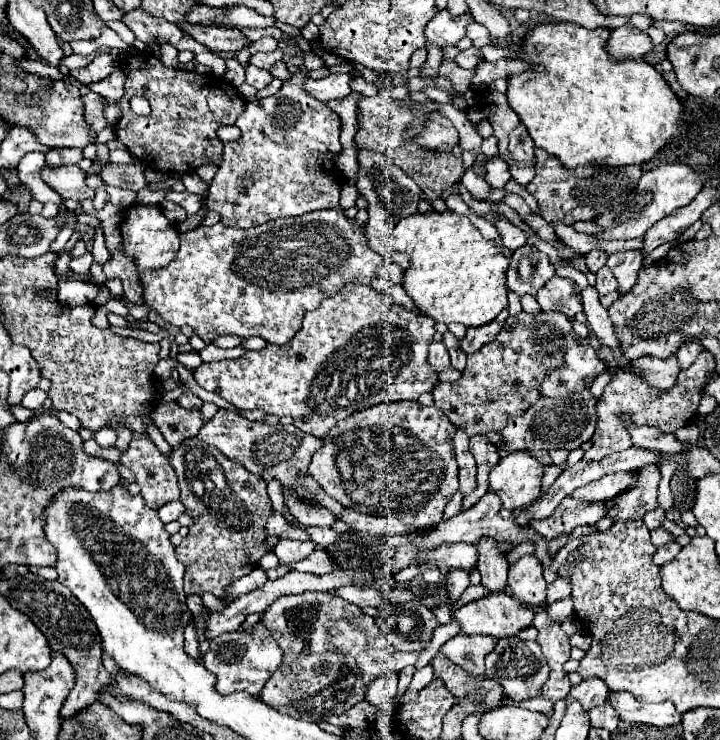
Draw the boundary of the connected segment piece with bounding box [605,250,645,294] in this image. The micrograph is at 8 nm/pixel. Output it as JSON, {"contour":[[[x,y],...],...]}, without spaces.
{"contour":[[[631,250],[631,252],[617,252],[617,254],[611,254],[607,258],[607,266],[609,270],[615,274],[617,282],[619,282],[619,290],[623,294],[627,294],[635,282],[637,282],[637,270],[641,270],[643,266],[643,252],[639,250]]]}

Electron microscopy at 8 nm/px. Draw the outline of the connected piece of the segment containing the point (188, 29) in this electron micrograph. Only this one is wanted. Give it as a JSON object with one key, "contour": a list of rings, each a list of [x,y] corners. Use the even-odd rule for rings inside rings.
{"contour":[[[187,24],[179,26],[187,36],[197,40],[199,44],[207,46],[209,50],[233,50],[239,52],[243,46],[249,46],[251,42],[247,40],[245,34],[239,30],[229,30],[229,28],[217,28],[217,26],[201,26],[201,24]]]}

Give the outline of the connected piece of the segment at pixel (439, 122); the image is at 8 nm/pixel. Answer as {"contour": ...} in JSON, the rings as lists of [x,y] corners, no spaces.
{"contour":[[[431,112],[427,126],[423,128],[421,136],[415,138],[415,142],[421,146],[427,146],[429,150],[447,152],[447,150],[453,150],[453,146],[459,142],[459,134],[443,114]]]}

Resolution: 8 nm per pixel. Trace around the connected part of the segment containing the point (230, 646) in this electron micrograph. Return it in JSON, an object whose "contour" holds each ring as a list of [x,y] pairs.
{"contour":[[[257,622],[251,630],[245,630],[243,626],[235,632],[221,634],[209,642],[209,652],[203,658],[203,664],[209,672],[217,676],[217,690],[221,694],[231,694],[245,690],[251,696],[259,698],[265,682],[271,678],[271,674],[281,666],[283,662],[283,650],[273,640],[271,632],[263,622]]]}

